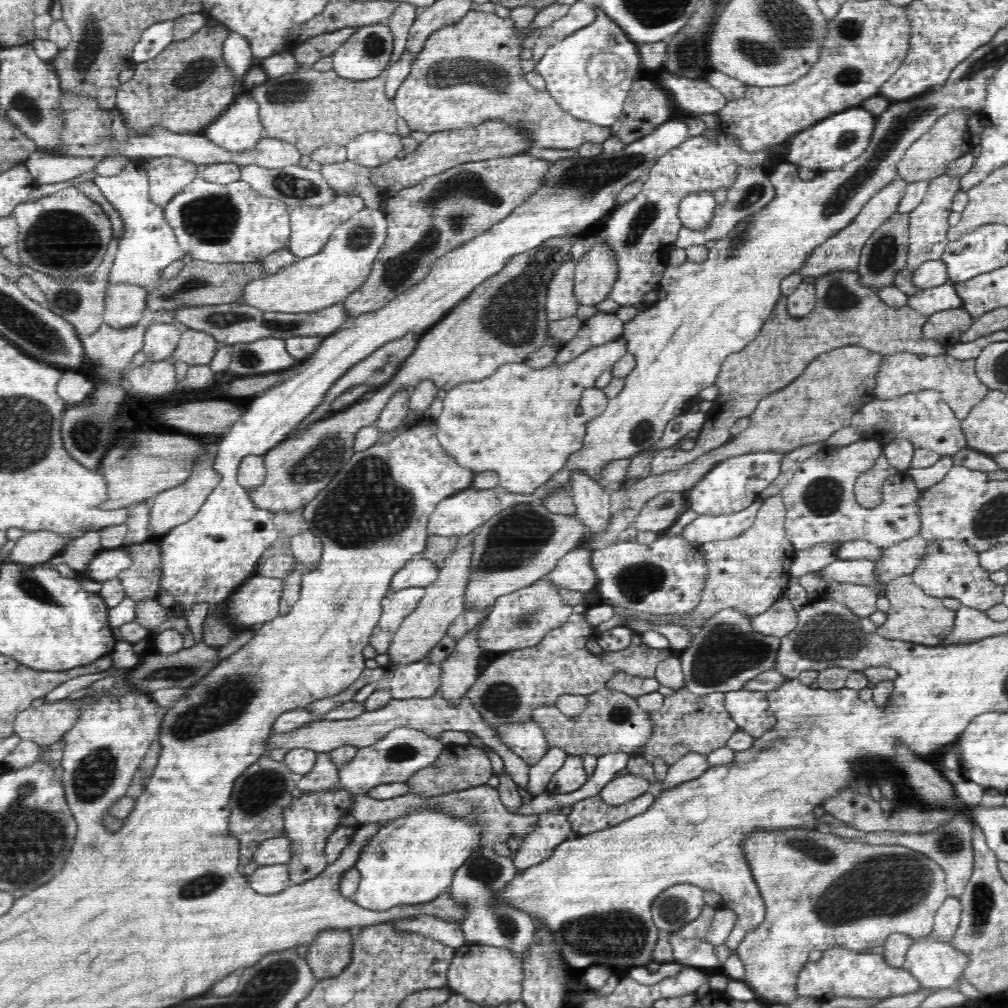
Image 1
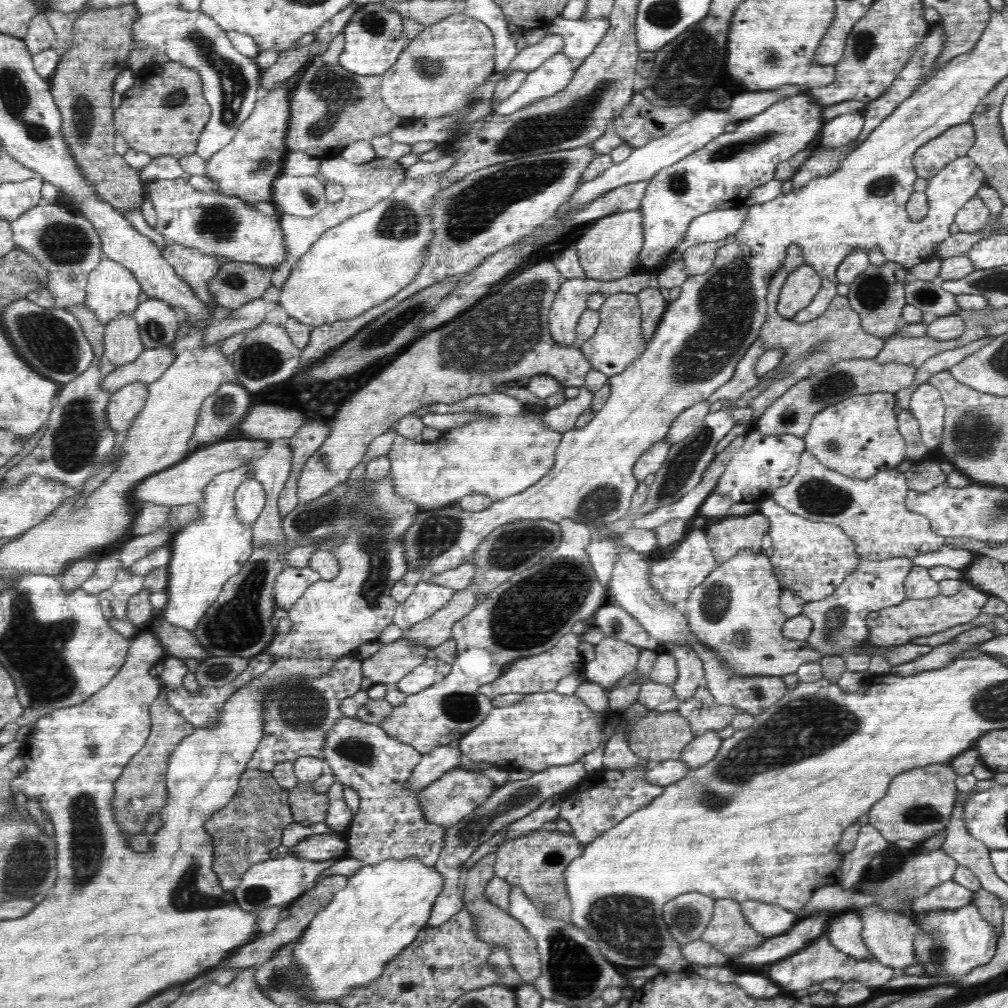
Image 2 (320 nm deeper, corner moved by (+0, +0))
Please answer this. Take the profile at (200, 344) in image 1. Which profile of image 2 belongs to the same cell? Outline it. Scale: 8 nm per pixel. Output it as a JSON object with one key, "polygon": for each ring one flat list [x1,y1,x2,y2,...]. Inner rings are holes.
{"polygon":[[171,345,145,349,136,360,124,366,118,366,106,375,100,381,100,388,114,394,116,390,132,382,154,382,173,363,174,357]]}

